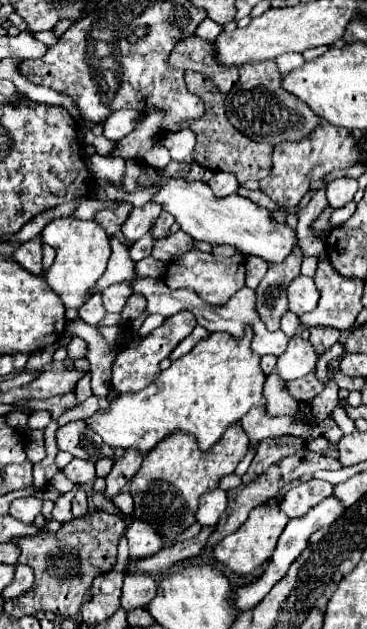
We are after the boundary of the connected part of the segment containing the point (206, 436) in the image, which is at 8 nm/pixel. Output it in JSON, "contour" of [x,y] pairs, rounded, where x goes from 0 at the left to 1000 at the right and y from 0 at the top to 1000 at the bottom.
{"contour":[[[670,520],[665,536],[654,539],[632,536],[627,529],[605,529],[605,526],[572,529],[512,564],[490,568],[485,574],[469,574],[469,580],[452,590],[441,590],[436,599],[425,599],[403,615],[392,615],[376,625],[327,625],[316,634],[300,638],[294,653],[267,650],[256,660],[234,666],[234,676],[256,688],[267,688],[283,698],[283,704],[305,711],[332,711],[332,714],[376,711],[392,723],[431,701],[441,701],[480,682],[534,692],[550,717],[572,714],[621,682],[621,676],[654,669],[676,657],[676,650],[687,650],[692,644],[725,644],[725,634],[714,625],[725,596],[708,587],[708,564],[681,555],[687,536],[692,536],[687,520]]]}

